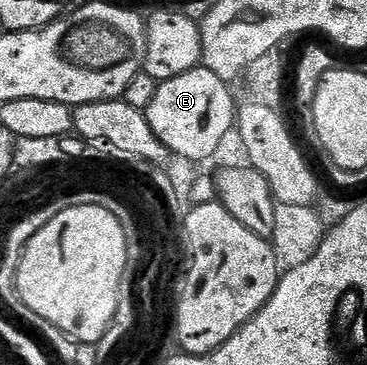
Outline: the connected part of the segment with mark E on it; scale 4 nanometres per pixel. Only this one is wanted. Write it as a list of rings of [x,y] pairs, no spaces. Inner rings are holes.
[[[204,65],[179,73],[179,77],[160,80],[151,105],[144,111],[151,125],[151,133],[163,141],[170,156],[189,159],[199,165],[209,159],[225,143],[229,131],[235,127],[235,103],[230,84],[223,82]]]

